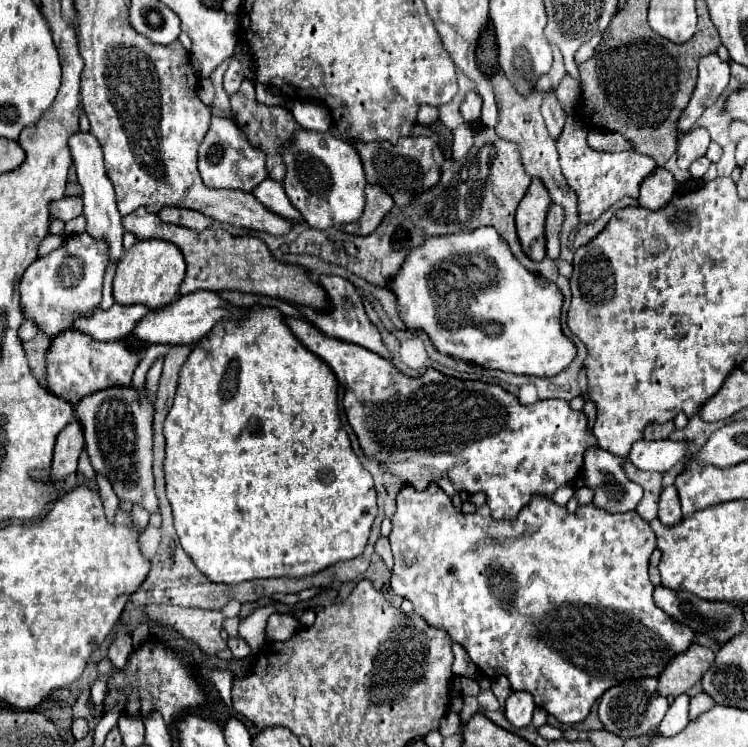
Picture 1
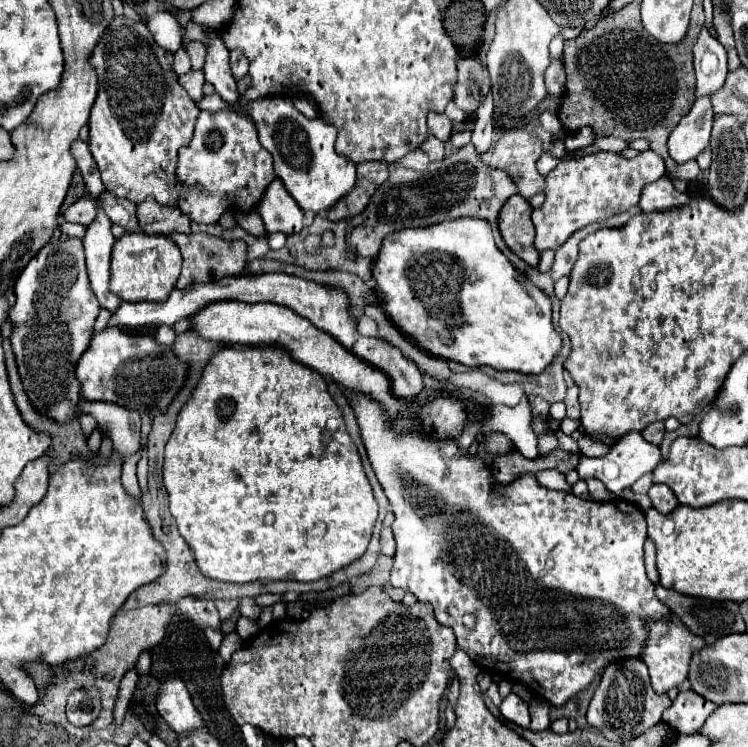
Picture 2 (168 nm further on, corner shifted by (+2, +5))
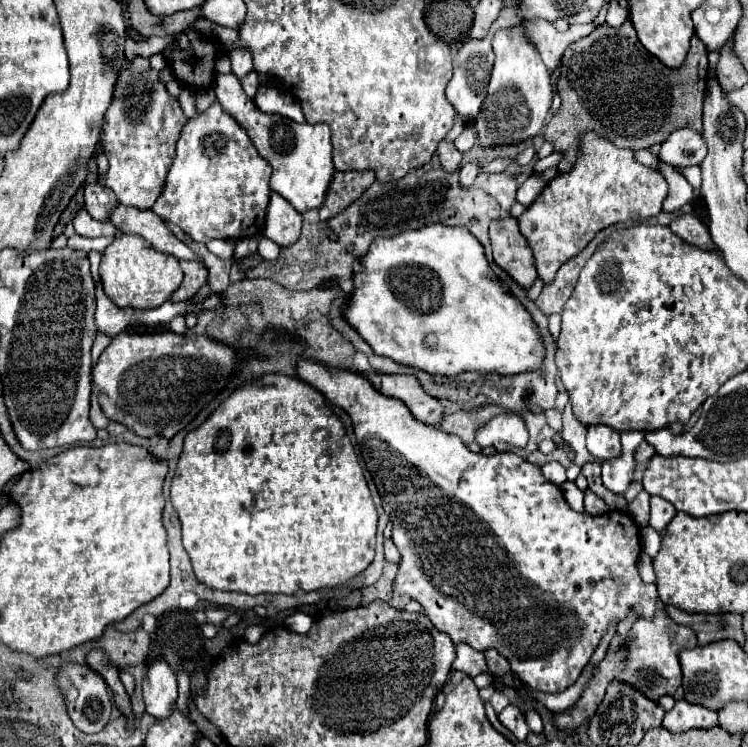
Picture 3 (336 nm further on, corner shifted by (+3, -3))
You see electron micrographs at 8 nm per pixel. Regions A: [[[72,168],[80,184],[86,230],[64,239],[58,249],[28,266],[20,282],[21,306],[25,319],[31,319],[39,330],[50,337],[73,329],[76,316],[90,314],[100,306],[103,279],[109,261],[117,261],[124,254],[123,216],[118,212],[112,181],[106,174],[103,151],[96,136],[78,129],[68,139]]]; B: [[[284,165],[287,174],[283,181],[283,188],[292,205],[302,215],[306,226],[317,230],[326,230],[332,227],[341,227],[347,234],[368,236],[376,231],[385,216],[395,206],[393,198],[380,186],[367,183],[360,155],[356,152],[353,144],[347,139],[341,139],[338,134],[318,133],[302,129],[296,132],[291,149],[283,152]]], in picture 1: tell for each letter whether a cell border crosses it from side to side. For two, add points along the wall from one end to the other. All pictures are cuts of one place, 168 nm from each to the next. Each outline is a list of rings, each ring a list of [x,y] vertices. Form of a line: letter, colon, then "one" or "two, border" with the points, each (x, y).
A: two, border (84, 231), (93, 237), (102, 237), (107, 242), (110, 260)
B: two, border (367, 183), (364, 189), (364, 207), (360, 217), (356, 221), (343, 223), (340, 226)

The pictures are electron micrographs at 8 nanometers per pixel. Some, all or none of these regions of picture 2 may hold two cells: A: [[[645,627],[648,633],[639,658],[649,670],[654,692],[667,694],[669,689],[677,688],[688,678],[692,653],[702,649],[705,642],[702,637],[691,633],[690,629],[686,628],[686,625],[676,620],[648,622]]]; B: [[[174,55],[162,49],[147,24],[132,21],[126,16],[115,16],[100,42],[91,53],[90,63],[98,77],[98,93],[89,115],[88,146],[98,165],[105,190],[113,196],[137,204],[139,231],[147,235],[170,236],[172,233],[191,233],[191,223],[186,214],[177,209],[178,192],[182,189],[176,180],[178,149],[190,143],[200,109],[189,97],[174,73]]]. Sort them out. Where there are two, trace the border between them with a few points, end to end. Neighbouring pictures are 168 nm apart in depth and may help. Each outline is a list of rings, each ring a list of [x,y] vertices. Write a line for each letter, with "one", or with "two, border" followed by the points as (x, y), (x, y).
A: one
B: two, border (137, 204), (150, 196), (160, 204), (174, 206)

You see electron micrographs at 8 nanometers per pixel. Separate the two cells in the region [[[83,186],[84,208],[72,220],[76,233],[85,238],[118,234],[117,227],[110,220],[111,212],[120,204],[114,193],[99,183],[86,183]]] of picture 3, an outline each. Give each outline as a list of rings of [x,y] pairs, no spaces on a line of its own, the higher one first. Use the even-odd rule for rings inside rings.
[[[86,183],[83,186],[85,211],[96,221],[109,221],[111,212],[120,204],[114,193],[99,183]]]
[[[84,208],[78,211],[72,222],[76,233],[85,238],[101,238],[119,233],[111,220],[105,222],[96,221],[93,217],[90,217]]]

